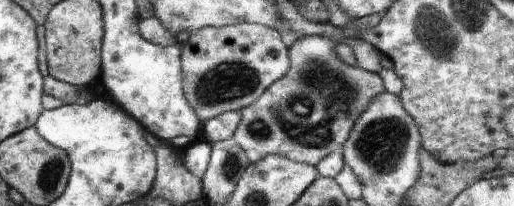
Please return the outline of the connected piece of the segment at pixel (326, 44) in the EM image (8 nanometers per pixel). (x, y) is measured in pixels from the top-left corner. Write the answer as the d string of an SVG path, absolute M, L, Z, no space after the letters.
M305 35L303 39L296 40L288 48L290 67L287 72L255 102L240 111L242 117L232 138L243 149L250 163L257 162L268 154L276 154L316 166L328 154L342 151L359 115L363 114L372 100L386 92L377 73L340 61L335 52L338 44L337 40L322 35Z

